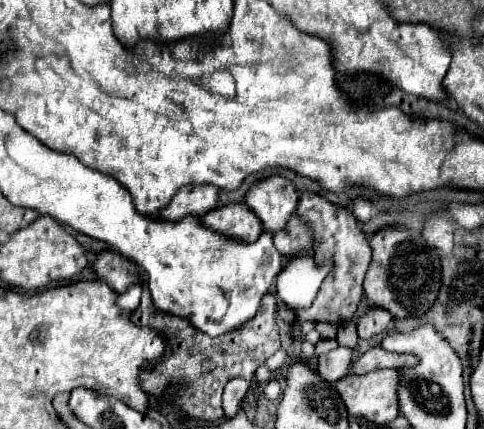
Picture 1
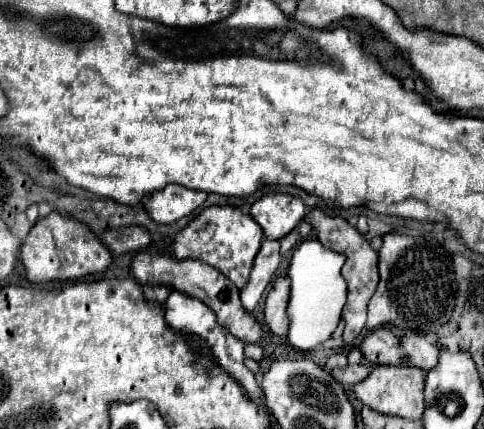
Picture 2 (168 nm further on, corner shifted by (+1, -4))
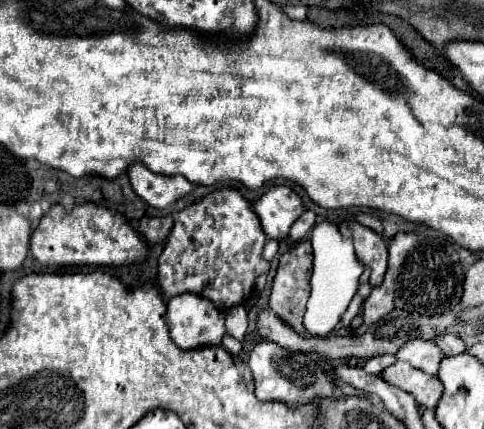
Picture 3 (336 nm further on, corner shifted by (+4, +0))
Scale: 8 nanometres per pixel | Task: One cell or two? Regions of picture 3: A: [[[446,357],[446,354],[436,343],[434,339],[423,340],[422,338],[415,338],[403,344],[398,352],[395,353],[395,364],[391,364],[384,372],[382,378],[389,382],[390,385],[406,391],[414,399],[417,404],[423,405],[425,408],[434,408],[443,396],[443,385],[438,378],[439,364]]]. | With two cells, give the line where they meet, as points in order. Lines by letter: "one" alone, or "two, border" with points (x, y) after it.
A: two, border (397, 361), (404, 360), (423, 371), (436, 375)

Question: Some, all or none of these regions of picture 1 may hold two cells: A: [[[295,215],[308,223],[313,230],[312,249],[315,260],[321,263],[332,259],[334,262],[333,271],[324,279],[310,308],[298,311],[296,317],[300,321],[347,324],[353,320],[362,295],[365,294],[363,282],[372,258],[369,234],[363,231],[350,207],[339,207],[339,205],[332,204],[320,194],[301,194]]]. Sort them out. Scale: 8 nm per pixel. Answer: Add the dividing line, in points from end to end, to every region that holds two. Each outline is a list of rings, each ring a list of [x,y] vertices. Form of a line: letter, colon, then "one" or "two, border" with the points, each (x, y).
A: one

